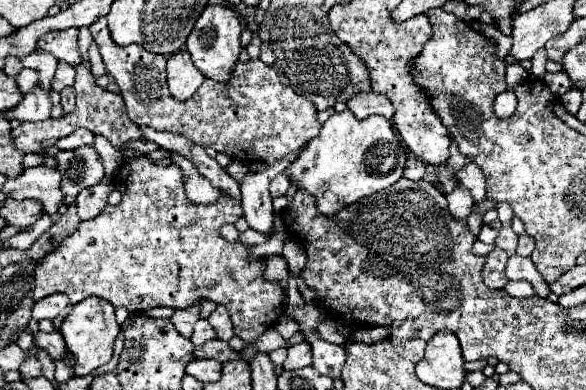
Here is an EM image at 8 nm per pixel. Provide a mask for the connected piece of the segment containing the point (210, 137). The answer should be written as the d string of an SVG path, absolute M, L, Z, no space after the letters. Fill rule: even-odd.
M106 17L92 23L90 33L100 47L108 73L120 87L128 117L136 125L180 133L198 145L210 145L218 153L226 153L242 163L264 161L268 165L282 161L292 151L300 151L322 129L316 119L316 107L306 97L284 87L276 71L260 59L250 59L246 63L236 61L228 83L206 77L198 93L182 103L168 93L164 55L150 53L136 43L118 47L110 37Z

